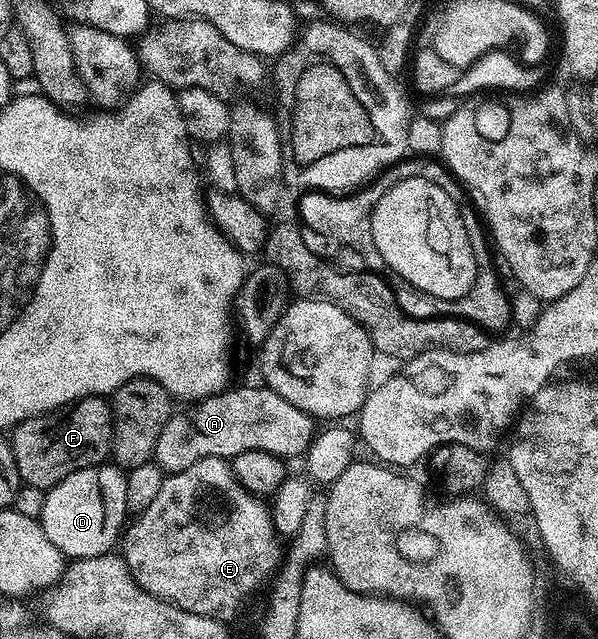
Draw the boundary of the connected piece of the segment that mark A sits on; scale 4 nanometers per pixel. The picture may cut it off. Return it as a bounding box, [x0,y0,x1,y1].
[154,384,317,474]

